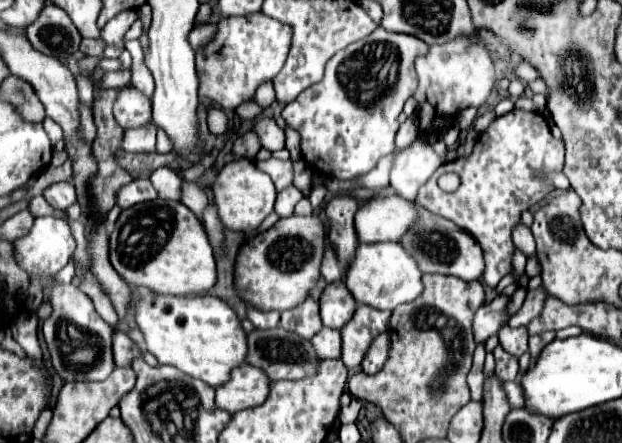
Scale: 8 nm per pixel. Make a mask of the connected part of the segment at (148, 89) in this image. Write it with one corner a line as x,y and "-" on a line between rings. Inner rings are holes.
134,39
134,41
128,41
126,43
126,49
130,51
132,55
132,85
136,89
142,89
142,93
152,99
152,89
154,89
154,81
152,81
152,73
148,73
148,69
144,69
144,53
142,53
142,47
140,43

